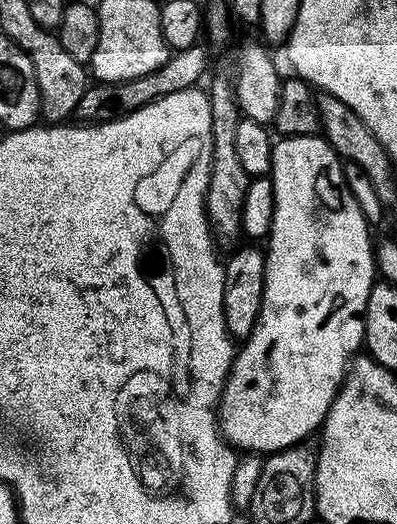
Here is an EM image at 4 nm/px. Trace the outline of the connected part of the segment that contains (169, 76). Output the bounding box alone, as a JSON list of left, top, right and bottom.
[75,44,210,124]

